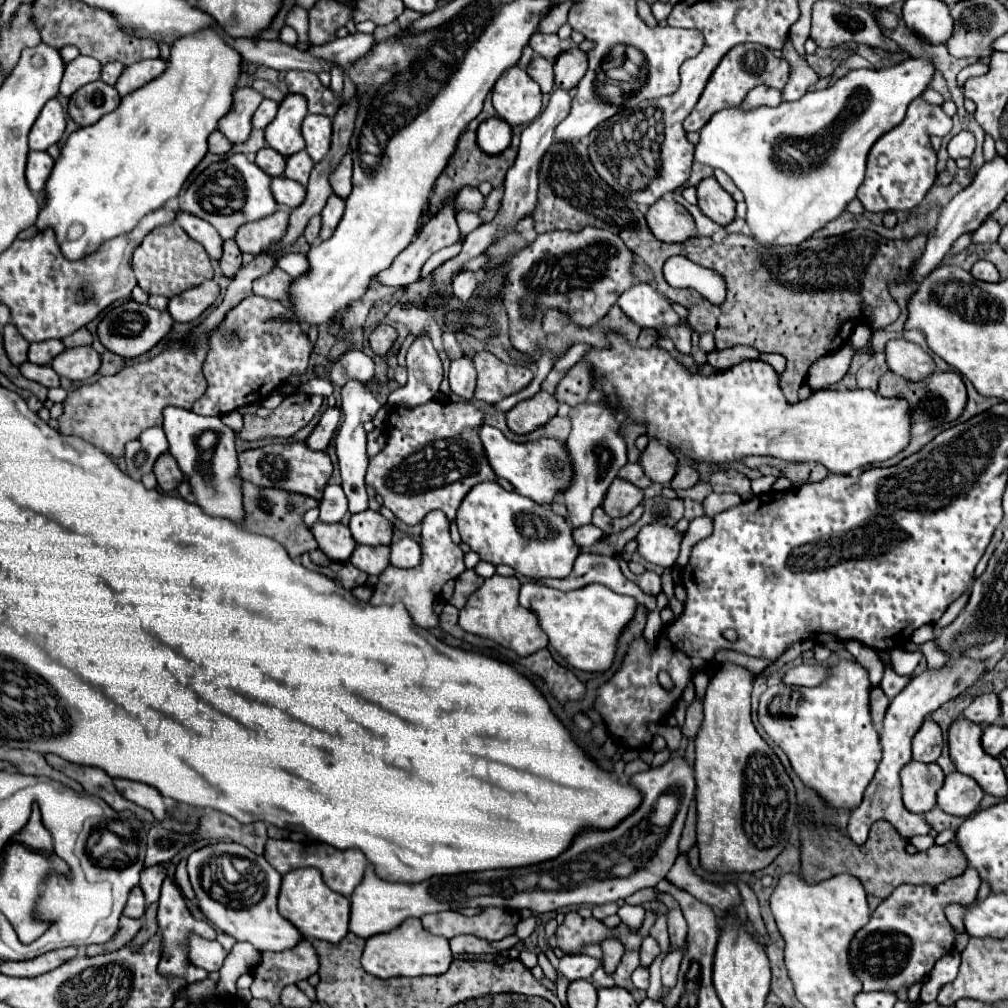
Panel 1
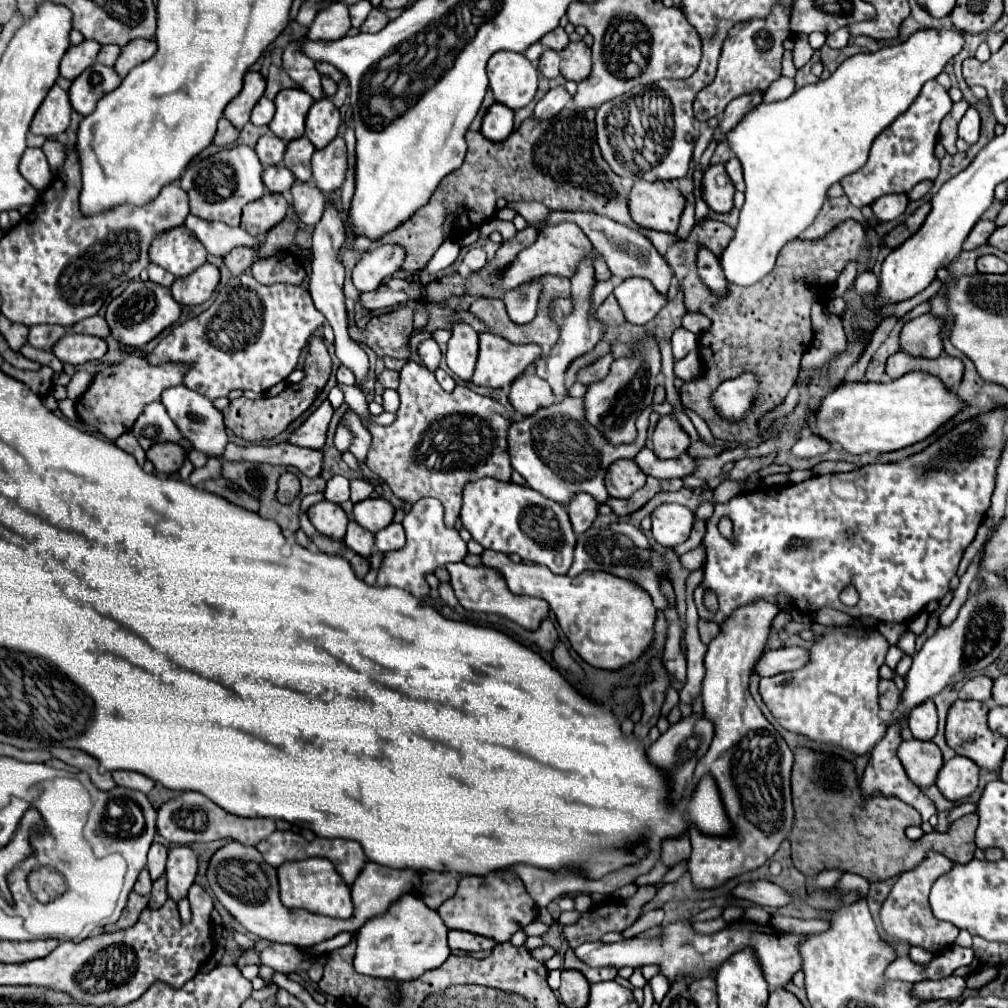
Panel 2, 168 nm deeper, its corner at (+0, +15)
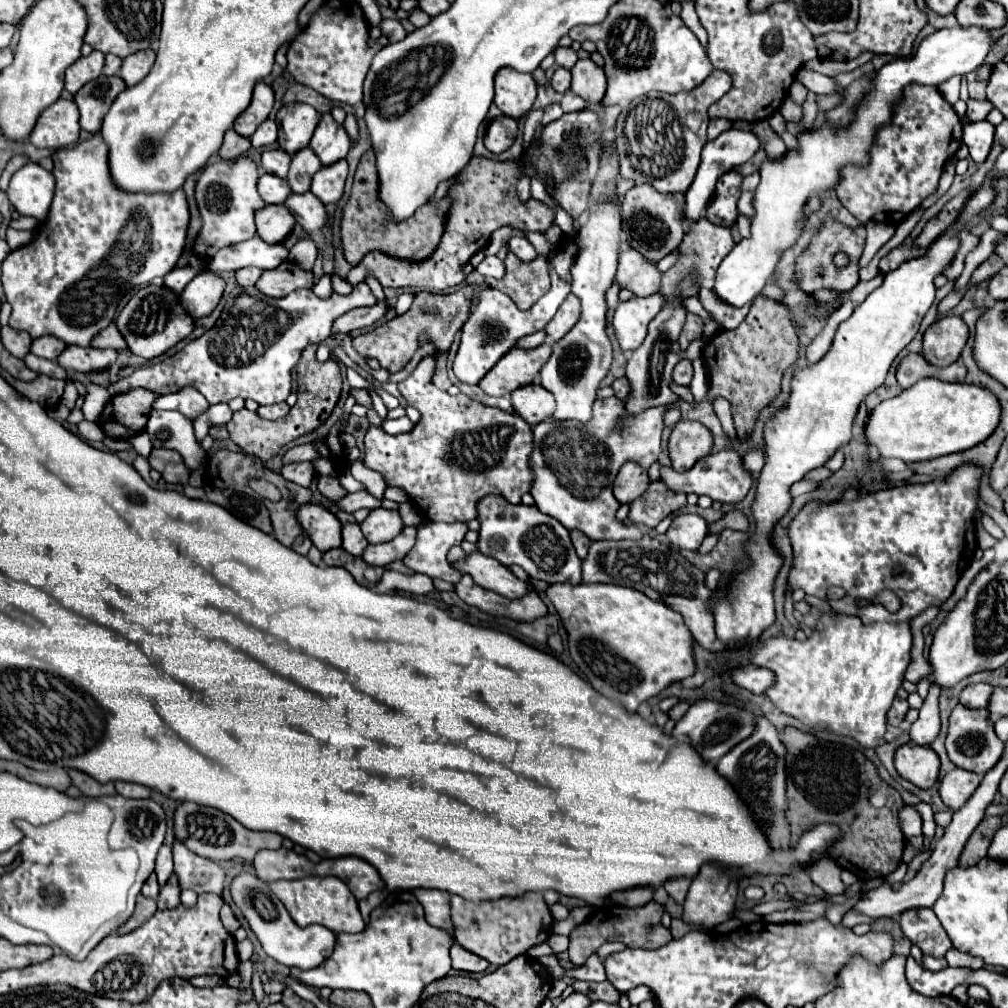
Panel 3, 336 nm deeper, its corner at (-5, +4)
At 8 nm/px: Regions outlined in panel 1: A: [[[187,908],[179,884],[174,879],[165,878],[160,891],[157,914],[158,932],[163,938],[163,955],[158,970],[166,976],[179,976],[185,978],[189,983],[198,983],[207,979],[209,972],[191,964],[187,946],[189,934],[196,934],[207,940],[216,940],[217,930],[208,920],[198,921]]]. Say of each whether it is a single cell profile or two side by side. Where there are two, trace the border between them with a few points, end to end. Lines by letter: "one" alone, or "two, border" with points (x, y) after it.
A: one

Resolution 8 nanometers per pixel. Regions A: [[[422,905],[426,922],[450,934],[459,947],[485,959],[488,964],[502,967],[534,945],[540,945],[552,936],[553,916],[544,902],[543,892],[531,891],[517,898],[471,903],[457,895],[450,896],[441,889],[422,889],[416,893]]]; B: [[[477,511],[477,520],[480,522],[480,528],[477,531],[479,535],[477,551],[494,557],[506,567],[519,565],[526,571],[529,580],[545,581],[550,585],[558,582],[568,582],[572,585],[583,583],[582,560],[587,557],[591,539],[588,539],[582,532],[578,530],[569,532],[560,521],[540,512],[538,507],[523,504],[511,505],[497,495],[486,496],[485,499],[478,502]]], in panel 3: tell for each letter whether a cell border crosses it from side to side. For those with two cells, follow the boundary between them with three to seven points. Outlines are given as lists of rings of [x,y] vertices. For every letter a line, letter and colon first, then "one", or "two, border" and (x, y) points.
A: two, border (451, 896), (449, 907), (454, 938)
B: two, border (570, 532), (569, 539), (581, 560)

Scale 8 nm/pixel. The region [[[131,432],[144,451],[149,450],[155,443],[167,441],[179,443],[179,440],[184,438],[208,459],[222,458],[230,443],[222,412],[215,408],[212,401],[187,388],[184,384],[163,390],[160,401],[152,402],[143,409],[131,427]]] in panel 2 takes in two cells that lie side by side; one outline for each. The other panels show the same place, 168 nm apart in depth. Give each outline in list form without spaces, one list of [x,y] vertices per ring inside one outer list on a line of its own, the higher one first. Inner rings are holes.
[[[184,384],[163,390],[160,401],[167,409],[167,413],[175,426],[177,426],[181,437],[189,440],[195,450],[205,454],[208,459],[220,459],[224,456],[225,449],[229,445],[230,440],[227,437],[223,414],[215,408],[212,401],[187,388]]]
[[[161,401],[152,402],[143,409],[131,427],[131,432],[144,451],[149,450],[155,443],[167,441],[179,443],[182,438]]]

